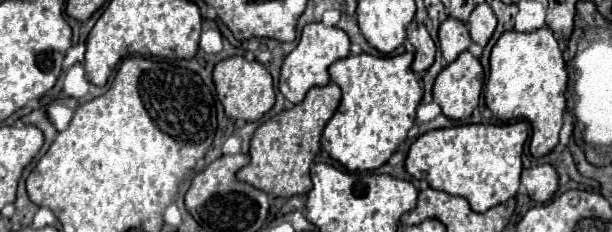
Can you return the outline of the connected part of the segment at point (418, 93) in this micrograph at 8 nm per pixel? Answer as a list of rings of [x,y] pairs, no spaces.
[[[361,52],[329,66],[331,80],[341,88],[341,104],[323,130],[321,146],[347,170],[379,168],[407,138],[409,128],[415,124],[415,108],[423,96],[421,82],[411,72],[411,60],[413,54],[409,52],[395,56]]]

